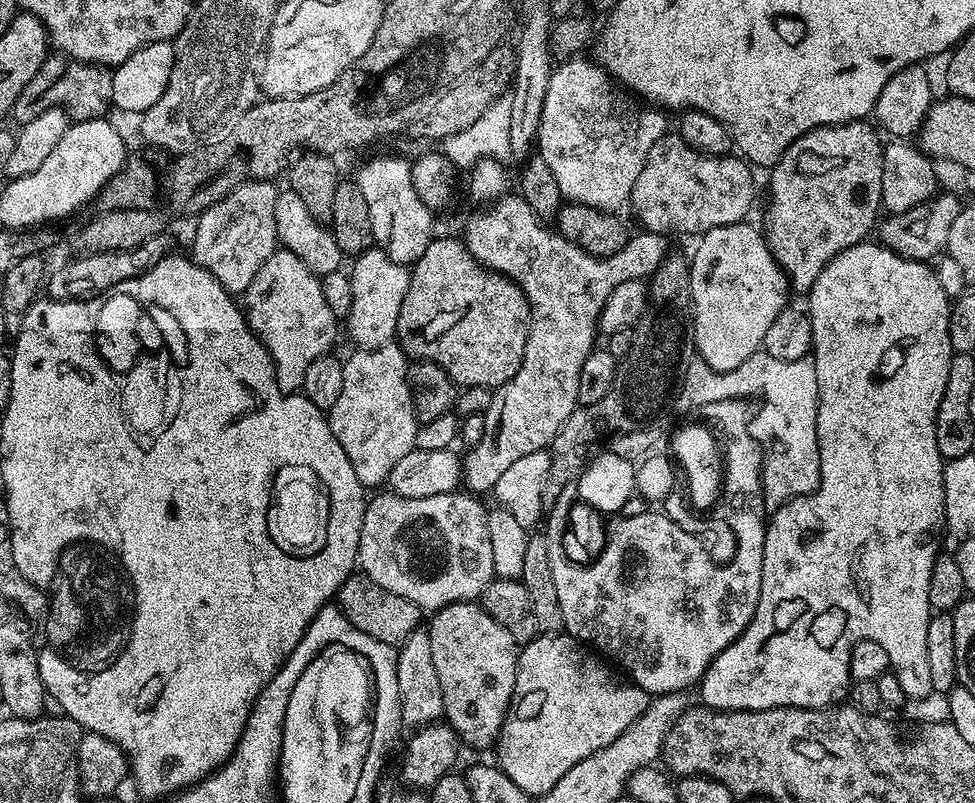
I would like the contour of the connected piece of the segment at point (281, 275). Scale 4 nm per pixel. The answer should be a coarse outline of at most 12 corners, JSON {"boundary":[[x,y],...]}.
{"boundary":[[277,250],[242,296],[278,386],[333,351],[321,277]]}

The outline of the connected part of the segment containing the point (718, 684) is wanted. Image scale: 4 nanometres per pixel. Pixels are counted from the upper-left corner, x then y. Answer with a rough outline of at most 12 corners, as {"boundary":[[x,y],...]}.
{"boundary":[[879,242],[808,289],[820,485],[698,685],[819,708],[873,640],[932,692],[935,267]]}

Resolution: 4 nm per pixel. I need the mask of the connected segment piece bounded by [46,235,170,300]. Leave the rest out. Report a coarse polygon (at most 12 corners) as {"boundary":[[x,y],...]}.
{"boundary":[[163,235],[130,250],[80,254],[51,269],[53,300],[91,300],[149,272]]}

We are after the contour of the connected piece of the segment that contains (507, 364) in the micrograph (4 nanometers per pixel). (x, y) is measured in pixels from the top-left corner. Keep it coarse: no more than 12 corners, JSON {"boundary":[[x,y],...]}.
{"boundary":[[463,239],[411,265],[395,339],[460,388],[522,366],[532,308]]}

